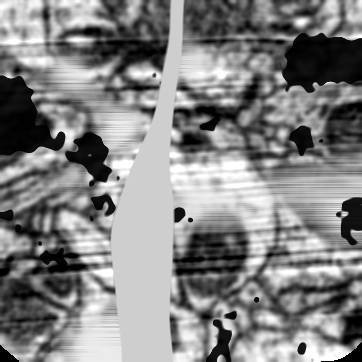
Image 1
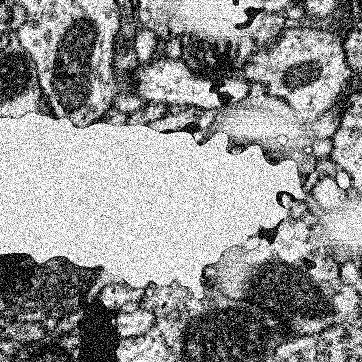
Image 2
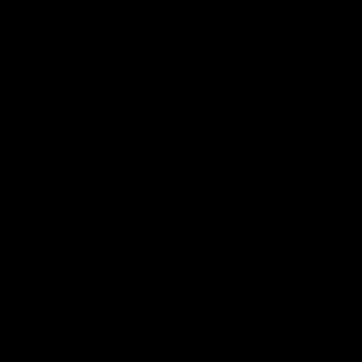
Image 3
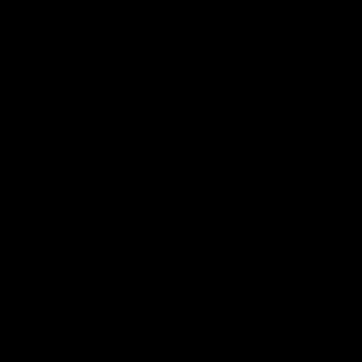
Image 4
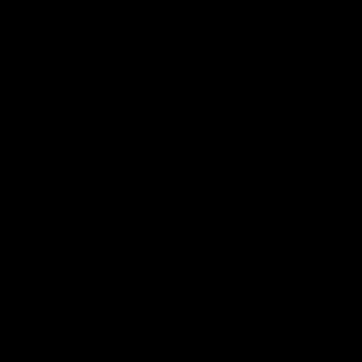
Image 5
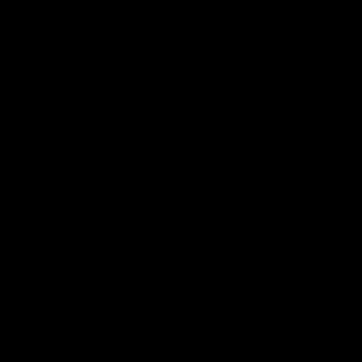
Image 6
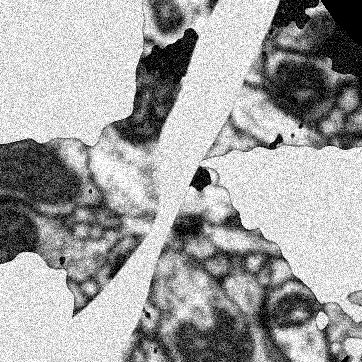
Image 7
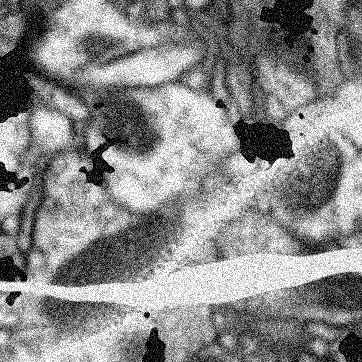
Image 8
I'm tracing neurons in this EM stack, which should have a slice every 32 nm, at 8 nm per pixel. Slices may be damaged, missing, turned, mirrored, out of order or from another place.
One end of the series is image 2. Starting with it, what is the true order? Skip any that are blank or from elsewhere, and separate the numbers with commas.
2, 7, 1, 8

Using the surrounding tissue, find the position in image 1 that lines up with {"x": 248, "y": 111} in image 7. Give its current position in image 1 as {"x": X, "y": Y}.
{"x": 98, "y": 252}

